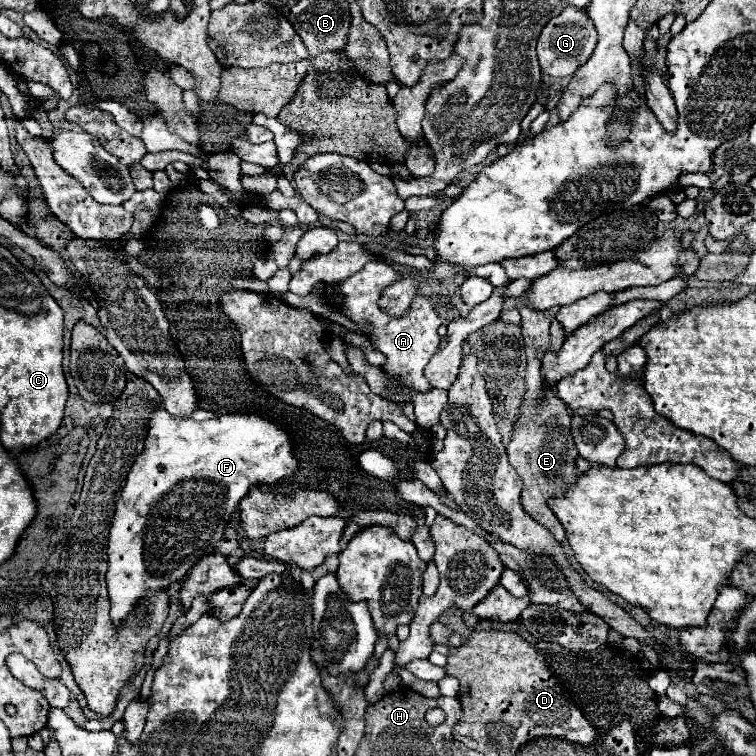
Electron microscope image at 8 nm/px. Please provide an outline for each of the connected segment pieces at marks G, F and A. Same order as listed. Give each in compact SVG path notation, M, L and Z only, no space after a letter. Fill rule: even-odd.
M565 8L557 18L553 18L541 32L537 42L537 56L541 64L541 72L561 78L571 76L579 66L583 66L589 56L593 54L593 48L597 44L597 34L587 18L587 12L581 8Z
M157 410L149 420L147 434L145 448L131 466L121 500L117 502L107 542L107 590L115 624L125 620L139 598L169 588L175 580L183 578L197 560L213 552L231 522L231 514L237 512L239 502L253 486L273 486L293 476L299 468L289 428L261 414L225 414L195 422L193 418L173 418L165 410ZM177 484L183 484L183 500L163 500Z
M383 260L381 262L369 262L363 270L359 270L351 278L347 278L343 282L337 282L333 286L327 286L325 294L337 292L341 296L341 300L337 304L339 306L343 304L345 316L349 316L355 324L359 324L359 328L365 334L369 334L369 338L375 344L375 348L387 356L387 362L383 366L383 370L385 370L385 374L391 376L391 380L395 380L401 386L405 384L405 388L417 388L417 390L425 392L425 390L431 388L431 384L423 376L423 368L431 360L431 356L435 354L435 350L439 346L439 334L437 334L437 330L441 326L441 318L431 308L429 300L423 294L419 294L413 300L409 312L401 320L393 318L393 316L389 316L385 312L381 312L379 306L377 306L379 294L381 294L381 290L385 286L389 286L397 278L399 276L397 276L395 268L391 268L389 262L383 262Z

